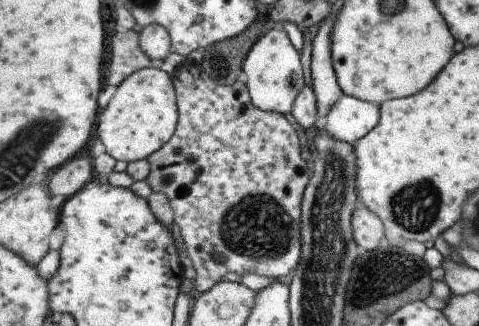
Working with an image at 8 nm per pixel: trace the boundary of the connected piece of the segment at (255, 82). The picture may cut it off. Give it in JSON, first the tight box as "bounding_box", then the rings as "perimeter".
{"bounding_box":[243,27,305,113],"perimeter":[[[273,27],[251,48],[243,66],[244,80],[254,104],[262,110],[291,113],[294,103],[305,85],[305,69],[301,53],[293,47],[287,31]]]}

